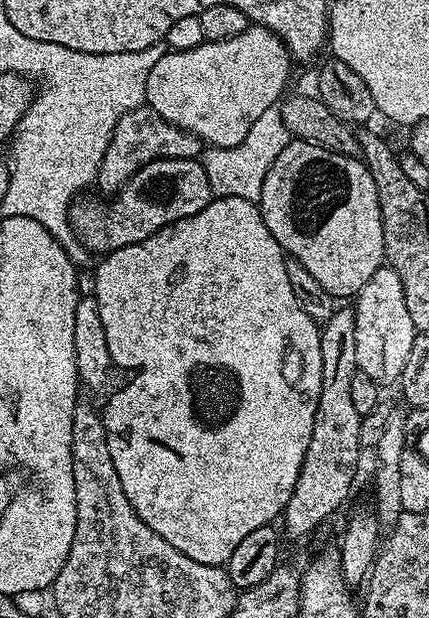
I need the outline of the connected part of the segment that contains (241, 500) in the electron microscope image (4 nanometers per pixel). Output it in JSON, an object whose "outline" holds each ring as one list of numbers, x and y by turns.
{"outline":[[215,197,204,209,197,211,197,215,189,215,185,219,169,223,165,227,161,227,161,231,149,235,149,239,141,239,141,243,133,243,129,247,114,249,112,253,106,254,100,261,103,262,95,269,93,295,97,299,101,323,105,327,105,340,109,343,109,355,113,355,116,370,132,369,135,372,128,379,127,386,124,389,123,386,116,388,113,396,105,402,101,409,101,416,105,423,105,435,109,439,109,455,113,458,113,467,117,467,117,479,121,479,121,491,125,491,125,499,129,499,133,511,137,511,141,523,145,523,145,527,153,527,153,531,157,531,157,535,161,535,161,539,165,539,165,543,169,543,169,547,177,547,177,551,181,551,181,555,189,555,189,559,197,559,197,563,226,566,229,555,233,555,233,547,237,547,237,543,241,543,241,539,245,539,245,535,257,531,257,527,272,524,276,520,274,517,278,518,286,509,295,490,297,475,301,471,301,463,305,459,305,451,309,447,317,403,321,395,320,326,313,319,309,319,309,315,305,315,305,311,301,311,297,299,293,299,293,287,289,287,288,258,285,256,282,247,277,243,277,239,273,239,273,235,269,235,269,227,265,227,263,214,260,213,258,204,253,201,237,199,236,197]]}

